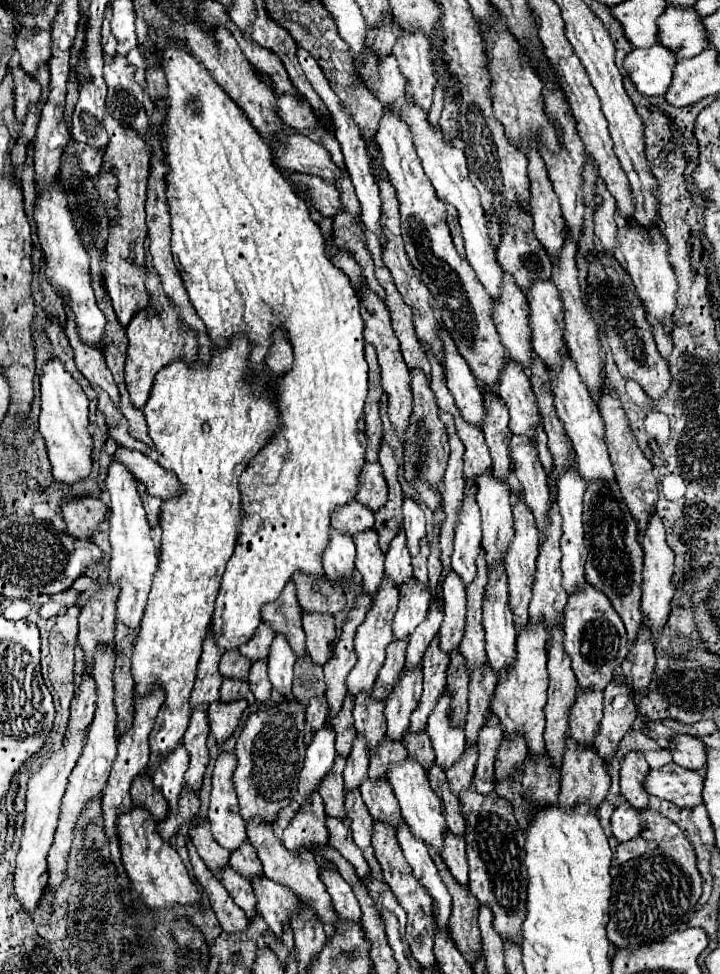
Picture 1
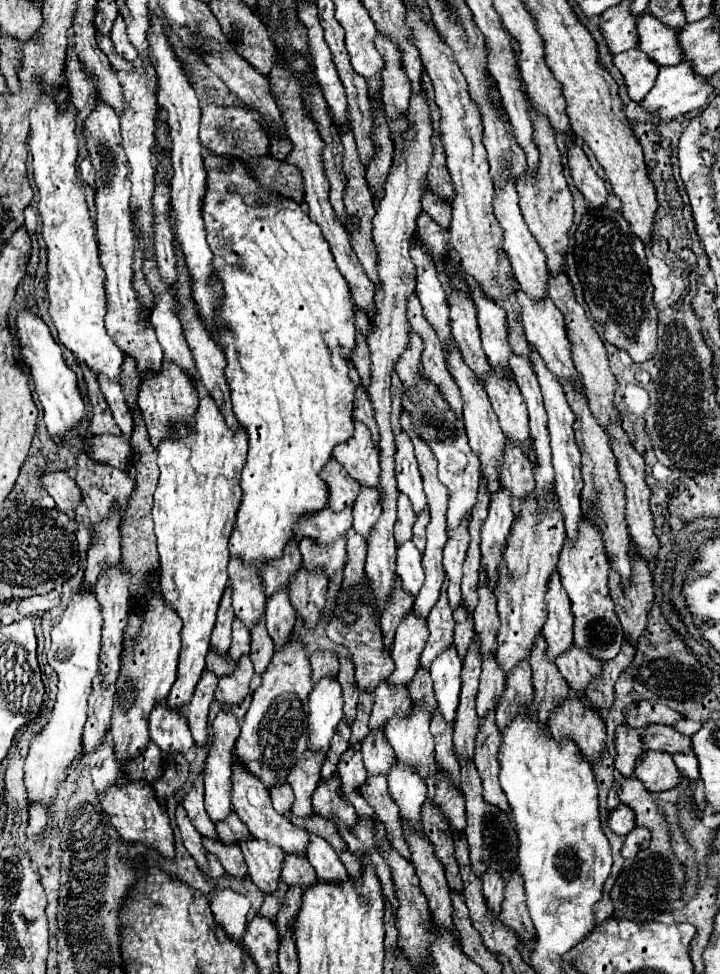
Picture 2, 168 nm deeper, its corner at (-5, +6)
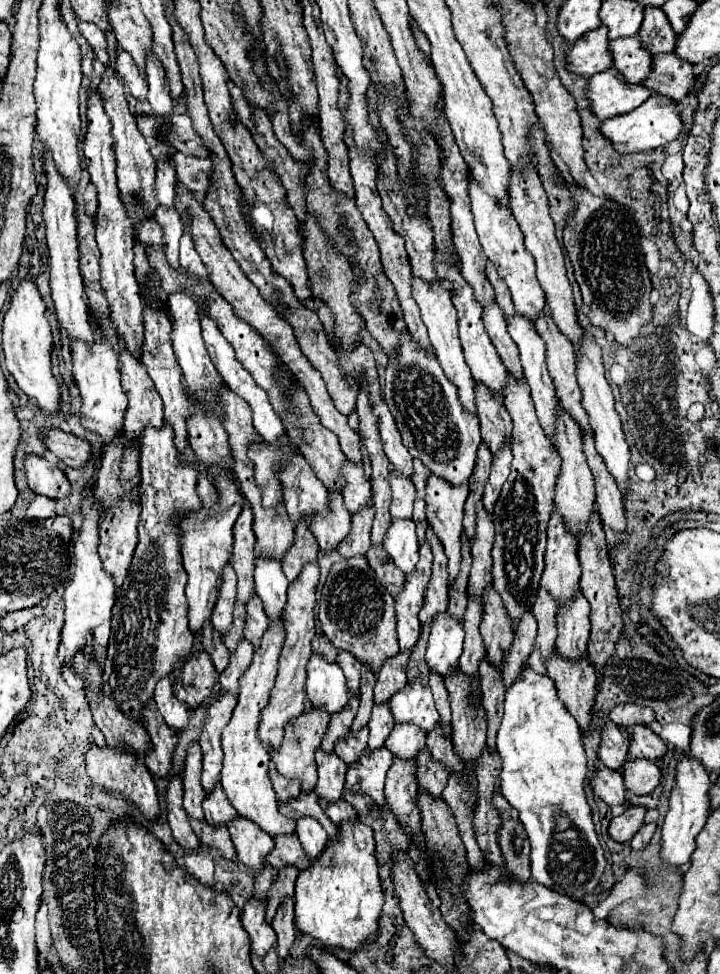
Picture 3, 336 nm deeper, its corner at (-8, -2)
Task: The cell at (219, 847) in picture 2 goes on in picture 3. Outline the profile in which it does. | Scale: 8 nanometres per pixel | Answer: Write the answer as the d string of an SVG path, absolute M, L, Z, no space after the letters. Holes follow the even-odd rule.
M190 819L190 825L192 825L194 833L198 835L200 843L204 843L208 847L214 847L224 859L236 861L236 849L234 849L234 843L232 843L226 827L212 829L206 821L194 821L194 819Z

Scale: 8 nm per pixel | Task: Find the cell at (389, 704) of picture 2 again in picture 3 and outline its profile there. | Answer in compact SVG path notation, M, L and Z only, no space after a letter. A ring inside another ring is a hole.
M398 653L396 657L390 657L390 661L386 661L386 665L382 665L382 669L378 671L378 679L376 679L376 687L374 687L374 703L376 705L384 705L392 699L392 695L398 693L398 689L404 689L406 681L406 663L408 657L406 653Z

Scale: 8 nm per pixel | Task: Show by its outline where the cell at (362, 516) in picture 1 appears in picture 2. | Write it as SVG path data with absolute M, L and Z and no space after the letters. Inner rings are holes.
M331 457L331 461L327 461L321 477L327 481L329 505L331 505L333 511L339 511L343 507L353 505L355 495L359 493L361 485L347 471L343 471L343 465L339 465L335 461L335 457Z

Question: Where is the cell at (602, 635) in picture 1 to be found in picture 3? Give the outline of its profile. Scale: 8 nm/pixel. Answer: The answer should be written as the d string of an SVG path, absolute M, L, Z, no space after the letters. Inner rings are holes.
M560 409L560 415L558 415L556 441L558 441L558 453L562 457L562 469L556 485L556 509L562 515L564 527L574 535L574 539L580 539L588 531L590 517L596 509L596 495L594 495L592 473L582 451L582 433L578 433L578 427L574 425L574 421L570 421L564 409Z

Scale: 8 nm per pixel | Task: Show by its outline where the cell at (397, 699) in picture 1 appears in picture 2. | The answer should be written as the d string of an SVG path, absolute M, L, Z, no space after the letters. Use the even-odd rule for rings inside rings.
M411 609L395 631L395 641L391 651L395 661L395 671L387 679L391 685L409 685L411 677L419 669L419 657L423 653L425 641L427 641L425 619L415 617L415 611Z

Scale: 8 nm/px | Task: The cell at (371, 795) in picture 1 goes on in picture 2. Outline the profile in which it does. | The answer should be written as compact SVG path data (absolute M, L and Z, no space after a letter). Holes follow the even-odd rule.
M375 729L375 733L369 731L369 737L363 739L361 753L369 775L387 775L395 763L395 753L391 753L391 745L387 745L383 729Z

